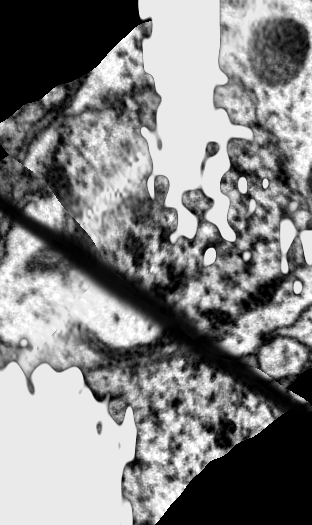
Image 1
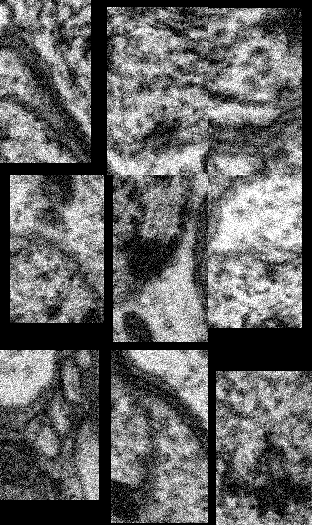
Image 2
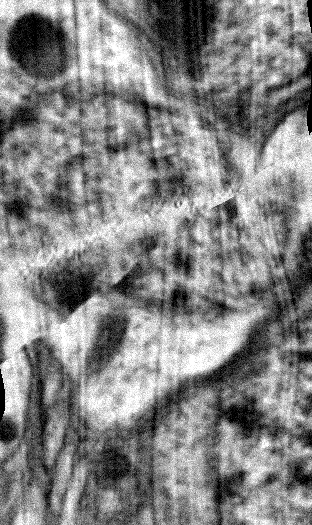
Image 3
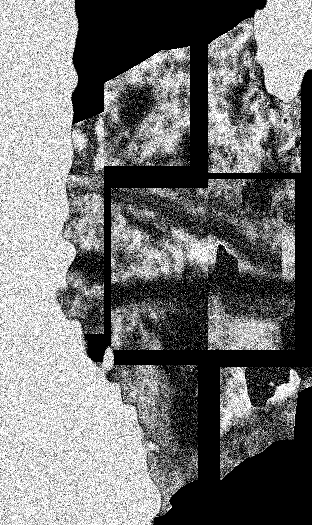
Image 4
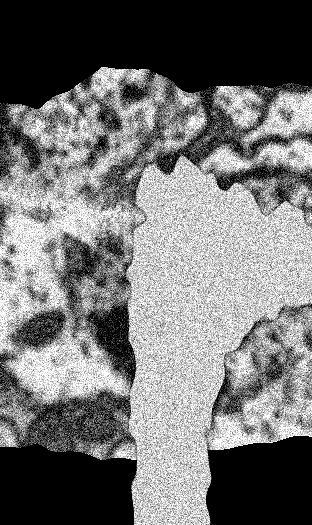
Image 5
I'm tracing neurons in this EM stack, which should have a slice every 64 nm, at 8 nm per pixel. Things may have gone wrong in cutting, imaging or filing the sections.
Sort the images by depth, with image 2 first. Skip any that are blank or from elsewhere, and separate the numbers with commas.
2, 5, 1, 3, 4

